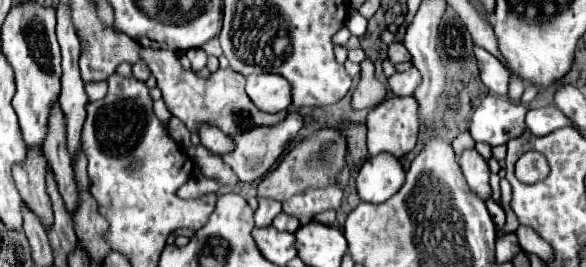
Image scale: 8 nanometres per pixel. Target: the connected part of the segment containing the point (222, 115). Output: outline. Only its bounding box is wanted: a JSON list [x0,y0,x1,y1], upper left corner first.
[139,47,287,133]

